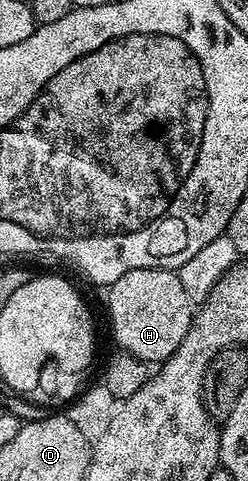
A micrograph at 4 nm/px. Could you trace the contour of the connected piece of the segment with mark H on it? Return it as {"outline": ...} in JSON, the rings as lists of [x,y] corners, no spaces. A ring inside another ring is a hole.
{"outline":[[[131,269],[112,283],[107,294],[110,326],[117,347],[143,362],[159,364],[170,357],[192,326],[194,306],[183,291],[177,271]]]}

